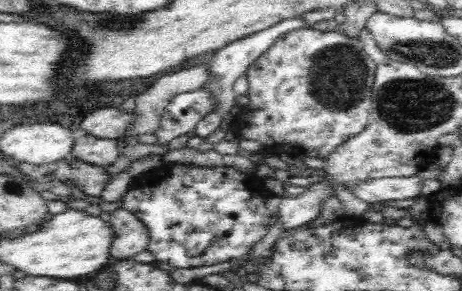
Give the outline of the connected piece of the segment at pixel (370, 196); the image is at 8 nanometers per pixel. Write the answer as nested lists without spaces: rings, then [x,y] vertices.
[[[410,175],[371,179],[370,182],[361,183],[359,187],[355,187],[351,193],[361,201],[377,203],[415,199],[421,196],[421,189],[423,189],[423,177]]]

